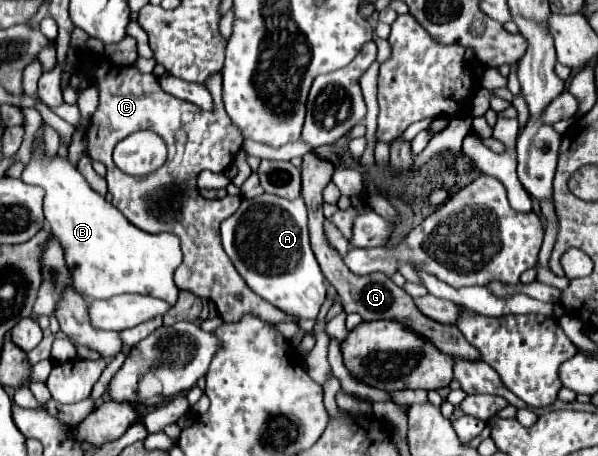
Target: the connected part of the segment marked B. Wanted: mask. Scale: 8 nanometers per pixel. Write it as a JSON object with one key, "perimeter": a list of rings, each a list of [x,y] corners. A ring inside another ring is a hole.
{"perimeter":[[[44,139],[40,141],[32,141],[32,153],[36,149],[42,149],[40,157],[30,157],[30,163],[24,167],[22,171],[22,181],[28,185],[38,185],[46,191],[46,209],[44,209],[44,217],[52,227],[52,233],[60,239],[60,243],[64,245],[64,255],[68,261],[68,267],[72,269],[72,277],[74,277],[74,285],[76,291],[88,299],[108,299],[120,293],[142,293],[142,295],[152,295],[152,297],[160,297],[168,303],[176,303],[178,299],[178,287],[174,285],[174,271],[182,261],[182,251],[180,251],[180,243],[178,237],[172,233],[158,233],[158,235],[150,235],[146,231],[140,231],[138,227],[132,227],[126,217],[112,205],[108,203],[102,195],[98,195],[88,181],[84,179],[84,175],[78,171],[76,165],[72,165],[68,161],[68,157],[60,157],[54,155],[50,157],[46,153],[46,143]]]}

